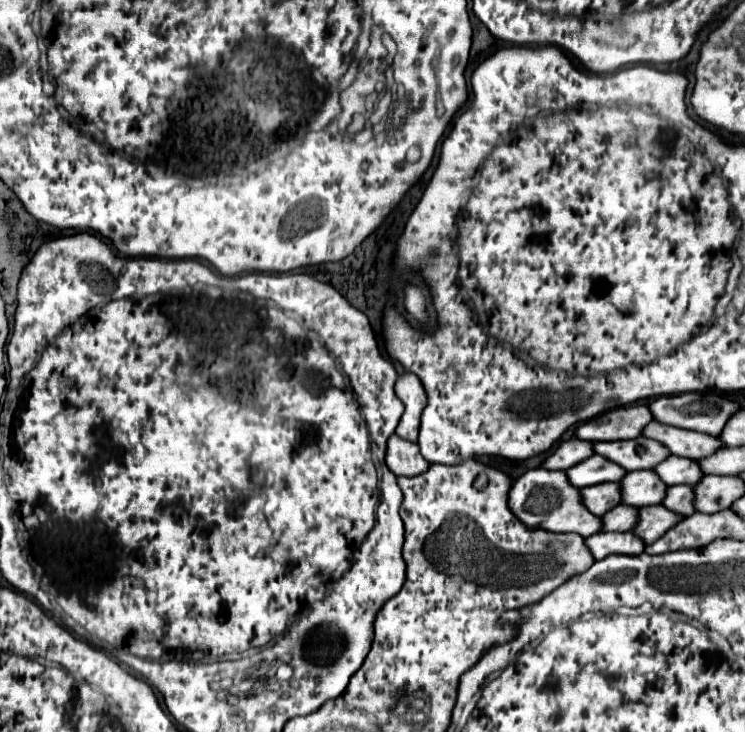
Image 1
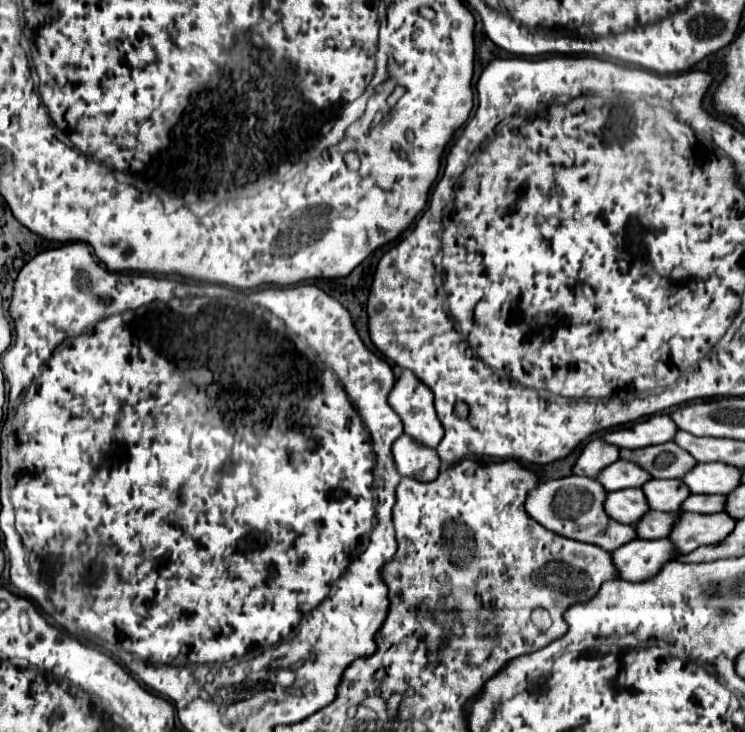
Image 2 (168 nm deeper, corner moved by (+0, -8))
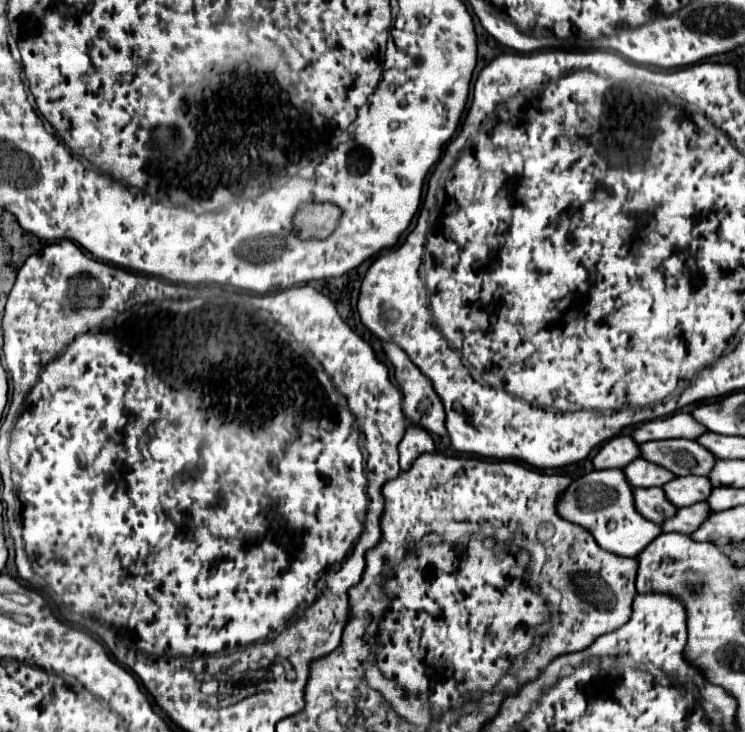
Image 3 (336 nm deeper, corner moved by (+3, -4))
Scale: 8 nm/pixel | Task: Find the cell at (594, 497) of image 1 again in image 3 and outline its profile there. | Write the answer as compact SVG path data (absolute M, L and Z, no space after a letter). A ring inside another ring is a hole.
M649 487L649 489L633 489L633 495L635 495L635 507L637 511L661 525L667 517L673 517L675 515L675 505L671 505L671 501L667 501L667 495L661 491L661 487ZM665 509L667 509L667 515L665 515Z

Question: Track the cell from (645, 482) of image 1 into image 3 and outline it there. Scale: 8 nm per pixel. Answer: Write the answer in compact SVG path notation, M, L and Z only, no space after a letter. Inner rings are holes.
M695 475L675 477L667 485L663 485L663 491L667 493L669 501L677 507L687 507L699 501L705 501L711 489L713 485L711 481L707 481L707 477L695 477Z

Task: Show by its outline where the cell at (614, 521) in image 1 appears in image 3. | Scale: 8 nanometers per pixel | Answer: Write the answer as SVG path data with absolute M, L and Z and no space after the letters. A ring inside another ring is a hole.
M695 503L695 505L689 505L689 507L681 507L677 511L677 515L673 519L667 519L661 527L663 527L665 533L677 531L677 533L691 535L695 529L699 529L703 519L709 517L709 513L711 513L711 509L707 509L705 503Z

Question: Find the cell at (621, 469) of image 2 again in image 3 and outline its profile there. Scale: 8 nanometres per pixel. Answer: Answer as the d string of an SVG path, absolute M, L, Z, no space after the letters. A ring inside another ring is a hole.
M643 459L631 461L623 471L633 487L663 487L667 481L675 479L675 475L667 473L667 469L651 465L651 461Z

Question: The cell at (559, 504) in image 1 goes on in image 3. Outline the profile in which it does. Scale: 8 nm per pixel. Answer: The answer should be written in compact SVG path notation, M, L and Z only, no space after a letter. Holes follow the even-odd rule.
M621 469L591 471L581 479L575 479L563 493L557 509L567 521L587 529L603 549L621 557L637 557L655 537L663 533L657 523L651 523L637 513L635 503L631 501L631 485Z

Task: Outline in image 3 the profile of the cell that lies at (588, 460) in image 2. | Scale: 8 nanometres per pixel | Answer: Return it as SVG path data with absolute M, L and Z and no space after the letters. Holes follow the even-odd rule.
M617 435L599 449L593 465L595 469L623 469L631 463L631 459L639 459L639 443L635 443L633 437Z

